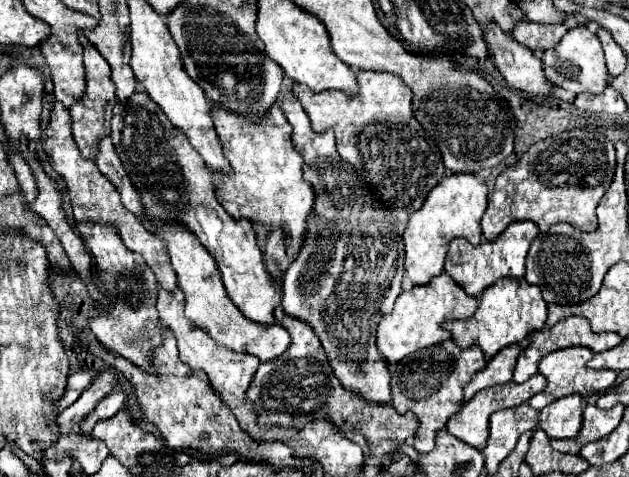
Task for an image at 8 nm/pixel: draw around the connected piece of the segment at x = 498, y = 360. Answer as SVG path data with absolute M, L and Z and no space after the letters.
M522 342L510 344L508 350L500 350L492 360L488 360L484 370L476 372L476 376L472 376L470 384L464 388L464 398L472 398L482 388L510 382L514 366L516 366L516 358L524 350L524 346L526 346L526 342L524 344Z

